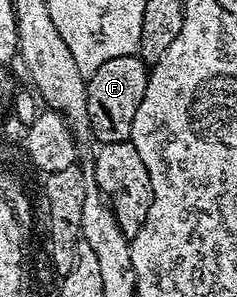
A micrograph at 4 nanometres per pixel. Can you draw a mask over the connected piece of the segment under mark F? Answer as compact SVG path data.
M137 54L124 57L112 57L112 61L104 61L96 73L86 80L86 108L90 118L90 133L99 144L125 143L132 133L132 121L136 121L136 109L140 109L140 101L144 101L144 89L148 89L150 73L146 62Z

